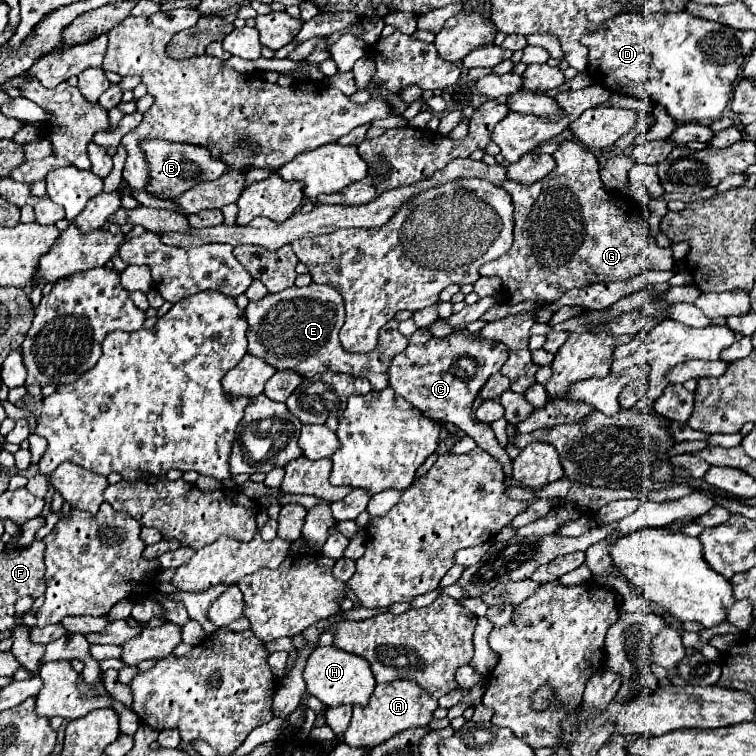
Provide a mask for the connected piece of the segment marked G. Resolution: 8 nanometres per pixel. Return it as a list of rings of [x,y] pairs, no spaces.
[[[564,141],[554,153],[560,163],[544,181],[524,189],[514,181],[506,181],[500,187],[512,197],[514,205],[514,243],[506,255],[480,267],[480,275],[498,275],[502,279],[502,295],[508,305],[522,301],[556,301],[574,287],[586,287],[592,283],[626,281],[648,269],[670,271],[674,267],[670,247],[660,249],[652,243],[648,229],[648,211],[636,201],[622,201],[604,189],[598,175],[598,159],[576,141]]]

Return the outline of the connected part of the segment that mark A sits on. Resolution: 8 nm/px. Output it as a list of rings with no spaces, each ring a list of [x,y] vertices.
[[[396,679],[390,683],[378,683],[366,707],[360,707],[360,705],[352,707],[354,711],[352,711],[350,725],[344,733],[344,741],[348,745],[362,745],[372,749],[380,745],[380,741],[386,741],[388,737],[404,729],[426,727],[432,721],[432,713],[436,707],[438,707],[438,701],[428,697],[428,693],[424,693],[424,689],[416,681]]]

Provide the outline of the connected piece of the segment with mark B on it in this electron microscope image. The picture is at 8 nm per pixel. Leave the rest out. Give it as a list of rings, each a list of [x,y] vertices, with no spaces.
[[[142,141],[140,149],[146,157],[148,163],[148,183],[146,183],[146,191],[152,197],[158,199],[172,199],[178,197],[180,193],[188,191],[190,187],[194,187],[200,181],[214,181],[220,175],[224,175],[226,165],[222,161],[216,161],[210,157],[208,149],[198,147],[198,145],[188,145],[188,143],[172,143],[172,141]]]

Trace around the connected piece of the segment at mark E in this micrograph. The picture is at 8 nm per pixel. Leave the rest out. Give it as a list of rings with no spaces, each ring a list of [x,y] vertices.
[[[310,283],[308,287],[268,293],[264,299],[248,303],[244,317],[248,321],[248,353],[264,359],[274,369],[292,369],[306,379],[324,371],[348,373],[368,379],[374,391],[388,387],[390,361],[408,345],[408,339],[398,331],[398,321],[392,319],[380,329],[378,345],[372,353],[346,353],[338,343],[338,331],[344,323],[344,301],[330,285]]]

